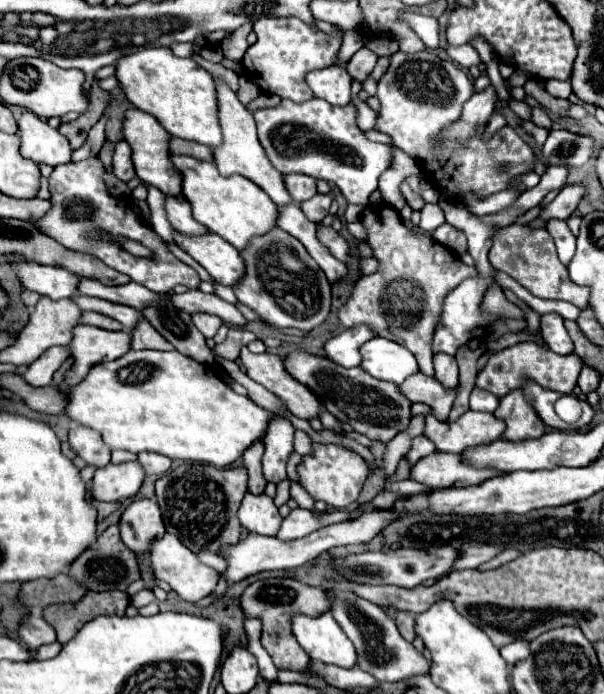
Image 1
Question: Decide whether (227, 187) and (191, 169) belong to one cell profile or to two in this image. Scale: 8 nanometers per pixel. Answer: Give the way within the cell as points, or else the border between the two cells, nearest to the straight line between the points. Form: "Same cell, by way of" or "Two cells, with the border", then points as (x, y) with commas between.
Same cell, by way of (206, 183)

